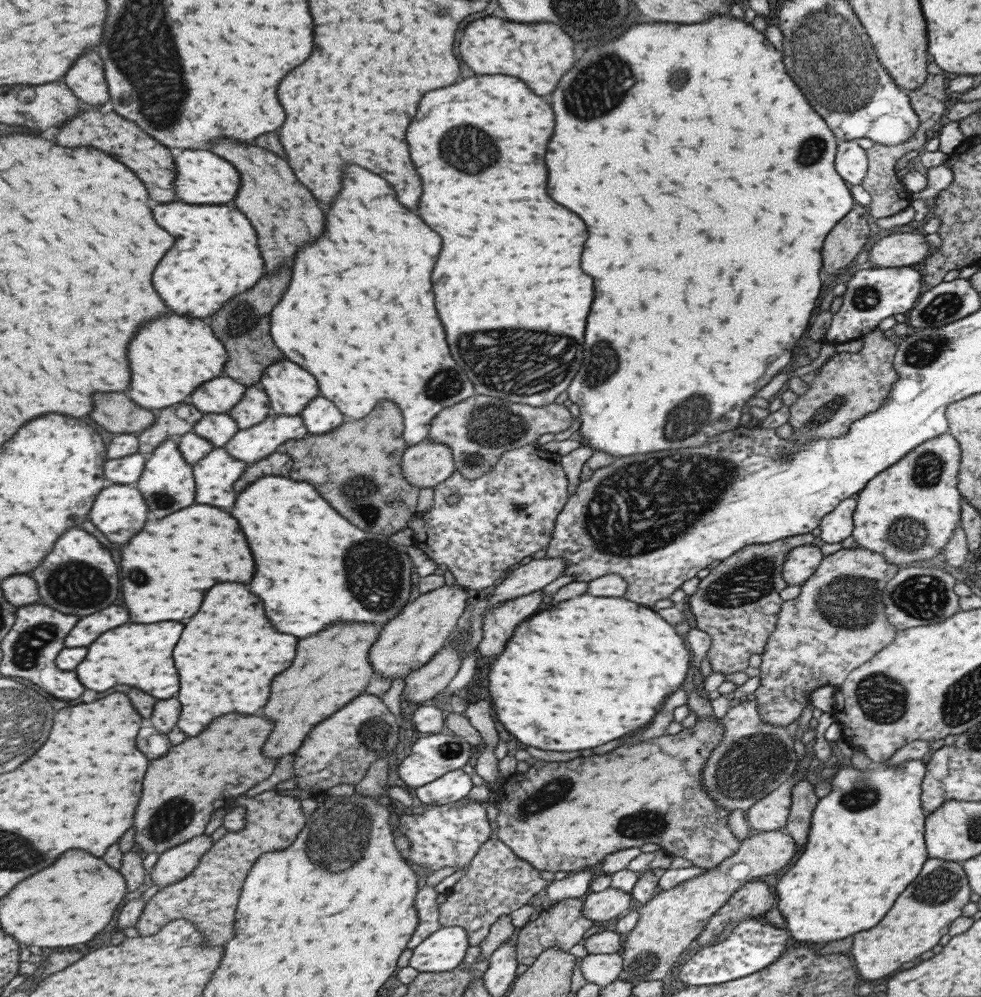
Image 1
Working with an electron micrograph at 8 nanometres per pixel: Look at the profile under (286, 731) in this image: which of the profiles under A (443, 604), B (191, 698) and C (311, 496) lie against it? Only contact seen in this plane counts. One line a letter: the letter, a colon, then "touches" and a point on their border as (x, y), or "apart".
A: touches (368, 652)
B: touches (279, 673)
C: touches (338, 621)

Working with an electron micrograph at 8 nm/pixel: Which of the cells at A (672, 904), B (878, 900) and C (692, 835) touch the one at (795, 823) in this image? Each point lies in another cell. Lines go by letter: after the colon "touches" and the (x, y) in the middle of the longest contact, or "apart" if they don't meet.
A: touches (791, 838)
B: touches (809, 823)
C: apart

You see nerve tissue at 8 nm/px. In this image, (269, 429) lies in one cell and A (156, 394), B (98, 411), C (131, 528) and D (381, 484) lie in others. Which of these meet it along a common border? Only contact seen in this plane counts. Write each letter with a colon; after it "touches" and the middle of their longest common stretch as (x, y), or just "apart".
A: apart
B: apart
C: apart
D: touches (293, 439)

